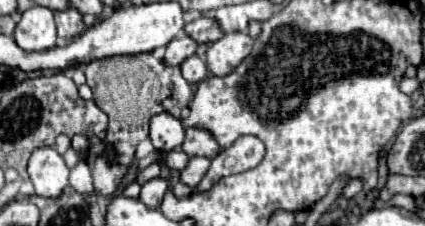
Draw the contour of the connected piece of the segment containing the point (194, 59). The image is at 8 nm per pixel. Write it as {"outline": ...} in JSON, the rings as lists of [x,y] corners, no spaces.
{"outline":[[[191,55],[189,59],[185,59],[181,63],[181,71],[183,71],[183,77],[189,83],[199,83],[199,81],[203,81],[207,77],[207,67],[197,55]]]}

